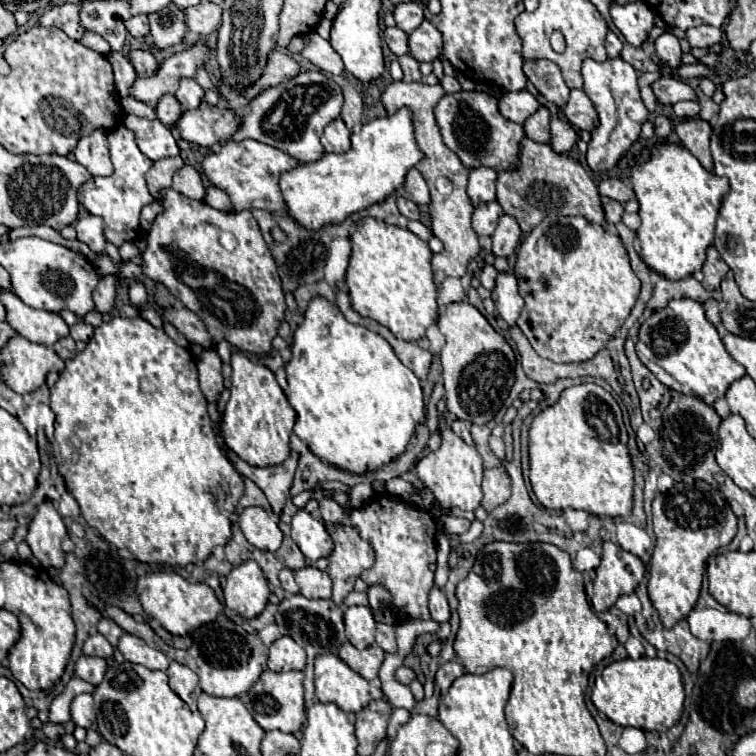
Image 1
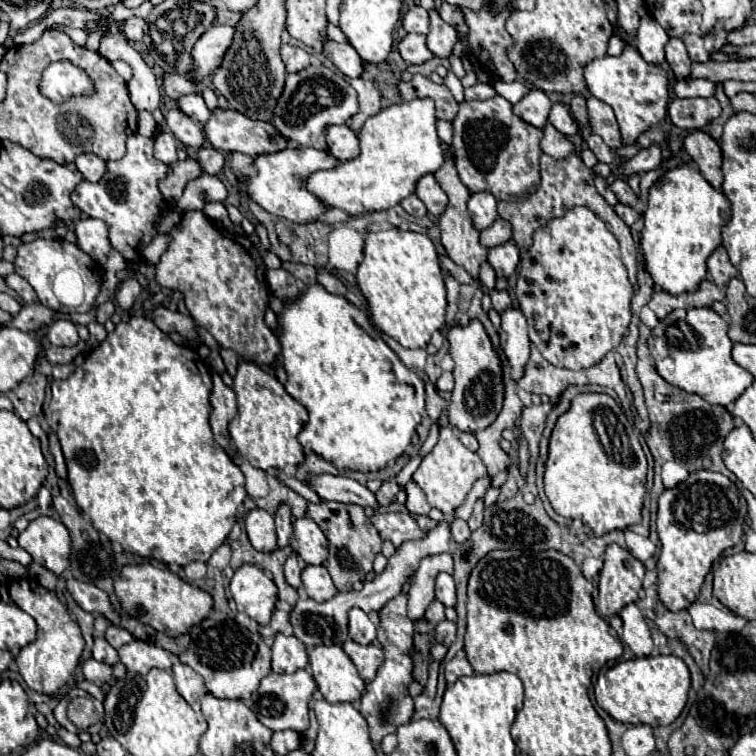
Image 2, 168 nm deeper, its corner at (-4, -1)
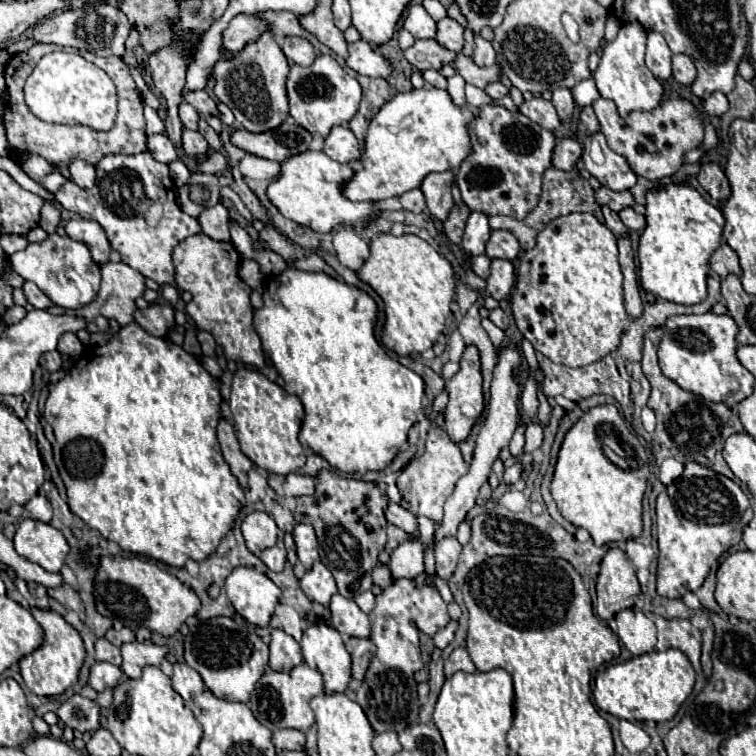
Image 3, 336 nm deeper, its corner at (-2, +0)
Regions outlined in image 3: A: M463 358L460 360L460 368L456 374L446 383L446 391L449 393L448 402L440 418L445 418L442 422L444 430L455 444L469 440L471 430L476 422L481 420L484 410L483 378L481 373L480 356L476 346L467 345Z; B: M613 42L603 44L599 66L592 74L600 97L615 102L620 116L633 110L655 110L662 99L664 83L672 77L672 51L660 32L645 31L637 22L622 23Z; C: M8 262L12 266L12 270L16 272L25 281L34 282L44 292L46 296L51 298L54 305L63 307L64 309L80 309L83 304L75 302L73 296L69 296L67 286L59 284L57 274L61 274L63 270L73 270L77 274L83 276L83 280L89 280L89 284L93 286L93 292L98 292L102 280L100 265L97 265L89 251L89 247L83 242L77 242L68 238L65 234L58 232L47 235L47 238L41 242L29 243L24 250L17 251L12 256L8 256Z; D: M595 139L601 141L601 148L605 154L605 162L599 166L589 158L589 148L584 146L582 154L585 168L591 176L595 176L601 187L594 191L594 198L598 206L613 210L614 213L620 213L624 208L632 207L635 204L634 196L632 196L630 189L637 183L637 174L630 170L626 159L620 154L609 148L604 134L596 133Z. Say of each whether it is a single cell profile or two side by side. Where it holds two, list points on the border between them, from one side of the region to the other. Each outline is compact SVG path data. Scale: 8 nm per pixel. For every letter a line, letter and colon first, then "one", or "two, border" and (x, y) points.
A: one
B: two, border (648, 31), (645, 39), (645, 65), (659, 80), (664, 82)
C: one
D: two, border (602, 185), (614, 191), (629, 190)

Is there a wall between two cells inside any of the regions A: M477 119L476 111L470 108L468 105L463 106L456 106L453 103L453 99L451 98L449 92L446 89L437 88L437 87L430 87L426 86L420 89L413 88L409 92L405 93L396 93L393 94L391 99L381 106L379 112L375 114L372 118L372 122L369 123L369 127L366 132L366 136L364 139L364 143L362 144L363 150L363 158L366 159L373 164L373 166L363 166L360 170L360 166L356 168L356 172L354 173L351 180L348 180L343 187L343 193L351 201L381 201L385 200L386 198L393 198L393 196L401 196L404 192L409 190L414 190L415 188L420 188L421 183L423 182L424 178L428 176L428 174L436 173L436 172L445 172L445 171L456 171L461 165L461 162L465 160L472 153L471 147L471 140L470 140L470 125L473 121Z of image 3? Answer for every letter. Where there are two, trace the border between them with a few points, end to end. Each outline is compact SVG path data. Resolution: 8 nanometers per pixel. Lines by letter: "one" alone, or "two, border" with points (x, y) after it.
A: one

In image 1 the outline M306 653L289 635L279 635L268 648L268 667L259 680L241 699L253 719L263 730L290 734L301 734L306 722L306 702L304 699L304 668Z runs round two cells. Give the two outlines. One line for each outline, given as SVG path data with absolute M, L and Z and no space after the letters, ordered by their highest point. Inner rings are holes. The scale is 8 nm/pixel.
M279 635L268 648L268 670L271 672L304 671L306 653L289 635Z
M284 671L261 673L259 680L249 689L241 699L244 706L247 707L253 719L263 730L290 734L301 734L304 722L306 722L306 702L304 699L304 671Z

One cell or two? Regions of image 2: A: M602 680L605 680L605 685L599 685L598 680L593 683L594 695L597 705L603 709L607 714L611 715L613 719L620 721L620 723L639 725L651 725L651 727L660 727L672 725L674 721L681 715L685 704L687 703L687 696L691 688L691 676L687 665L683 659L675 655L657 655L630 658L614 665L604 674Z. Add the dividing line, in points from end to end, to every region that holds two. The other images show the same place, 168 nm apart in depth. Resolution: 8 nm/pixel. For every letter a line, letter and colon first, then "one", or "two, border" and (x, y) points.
A: one

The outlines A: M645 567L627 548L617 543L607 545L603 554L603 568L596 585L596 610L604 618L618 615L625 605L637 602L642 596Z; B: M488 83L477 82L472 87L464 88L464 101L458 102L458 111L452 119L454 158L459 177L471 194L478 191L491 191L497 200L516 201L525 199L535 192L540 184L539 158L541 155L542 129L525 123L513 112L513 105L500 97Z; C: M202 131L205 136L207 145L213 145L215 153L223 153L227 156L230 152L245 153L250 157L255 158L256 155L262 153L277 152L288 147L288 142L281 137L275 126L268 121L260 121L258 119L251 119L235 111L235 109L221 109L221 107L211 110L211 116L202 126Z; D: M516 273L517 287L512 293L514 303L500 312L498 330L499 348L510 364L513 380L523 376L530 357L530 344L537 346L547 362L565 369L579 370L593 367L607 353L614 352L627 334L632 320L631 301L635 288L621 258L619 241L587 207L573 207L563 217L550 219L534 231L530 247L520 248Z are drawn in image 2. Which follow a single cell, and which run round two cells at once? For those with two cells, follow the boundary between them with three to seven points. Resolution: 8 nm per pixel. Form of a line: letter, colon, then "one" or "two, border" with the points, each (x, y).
A: one
B: two, border (497, 95), (495, 94), (490, 98), (464, 100)
C: one
D: two, border (514, 303), (525, 316), (530, 343)

